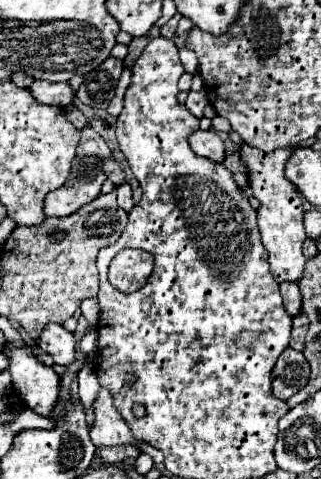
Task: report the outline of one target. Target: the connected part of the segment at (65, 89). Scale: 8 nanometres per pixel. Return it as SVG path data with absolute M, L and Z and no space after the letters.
M33 81L29 87L33 97L39 103L55 105L55 107L69 107L75 99L75 91L69 87L69 83L47 83L47 81Z

